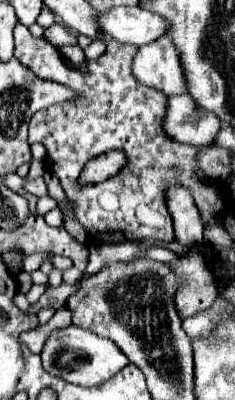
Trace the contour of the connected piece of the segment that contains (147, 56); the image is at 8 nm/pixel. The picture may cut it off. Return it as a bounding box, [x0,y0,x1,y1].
[131,36,185,96]

